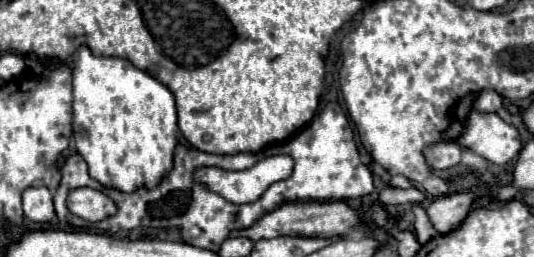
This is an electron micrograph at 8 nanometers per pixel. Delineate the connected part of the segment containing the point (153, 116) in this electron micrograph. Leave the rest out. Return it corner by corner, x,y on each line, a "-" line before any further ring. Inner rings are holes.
82,46
78,50
74,76
74,140
76,150
86,160
90,176
102,186
134,192
142,186
154,188
170,172
176,148
178,116
172,92
138,70
124,58
92,56

